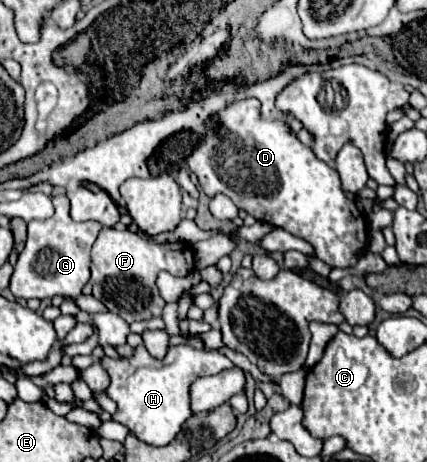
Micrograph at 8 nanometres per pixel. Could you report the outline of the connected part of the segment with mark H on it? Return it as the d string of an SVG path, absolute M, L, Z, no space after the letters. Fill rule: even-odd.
M174 345L168 349L168 355L162 361L154 361L144 347L136 347L132 357L110 359L104 356L100 363L108 375L110 385L106 395L116 401L118 411L114 413L114 421L126 425L132 435L148 445L168 445L182 423L192 415L190 413L190 397L188 387L200 375L218 375L226 369L232 369L234 363L218 353L218 351L202 351L190 345Z

